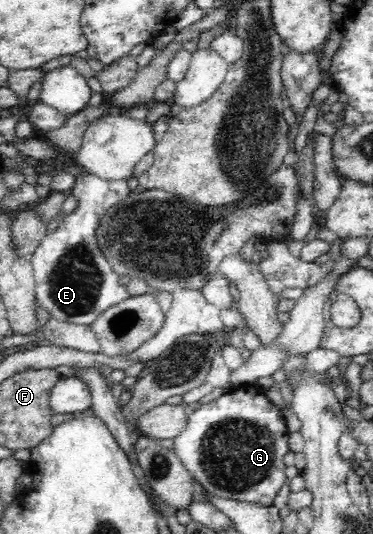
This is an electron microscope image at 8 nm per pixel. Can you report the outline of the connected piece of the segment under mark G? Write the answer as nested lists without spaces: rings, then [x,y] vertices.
[[[256,383],[234,387],[219,398],[203,404],[188,415],[186,428],[174,437],[173,451],[189,475],[201,483],[207,497],[211,499],[234,500],[273,506],[279,489],[283,487],[287,475],[283,457],[289,453],[289,429],[285,416],[273,402],[267,398],[265,391]]]

